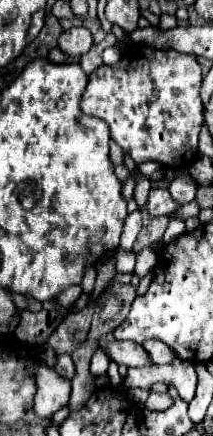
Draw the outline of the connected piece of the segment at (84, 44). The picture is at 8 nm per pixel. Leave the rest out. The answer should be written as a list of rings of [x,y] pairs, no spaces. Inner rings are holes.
[[[72,27],[58,39],[58,49],[70,57],[80,57],[92,47],[92,33],[86,27]]]

